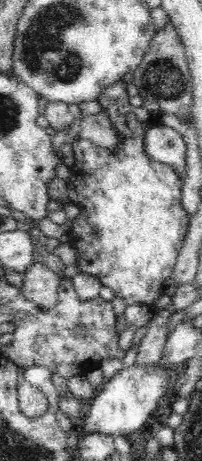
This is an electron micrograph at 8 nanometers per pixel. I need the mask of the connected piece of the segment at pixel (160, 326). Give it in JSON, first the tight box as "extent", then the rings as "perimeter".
{"extent":[135,309,171,365],"perimeter":[[[158,309],[153,313],[152,319],[148,323],[147,333],[138,345],[135,359],[137,365],[152,365],[161,360],[170,333],[167,329],[167,322],[171,315],[171,311],[166,309]]]}

